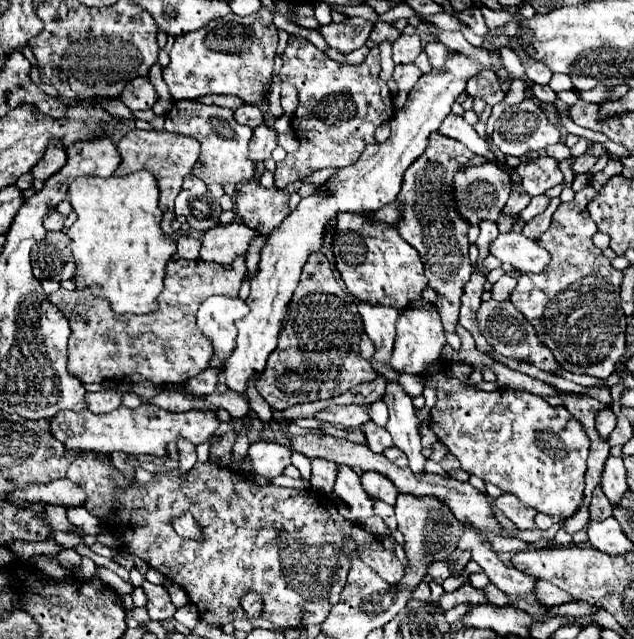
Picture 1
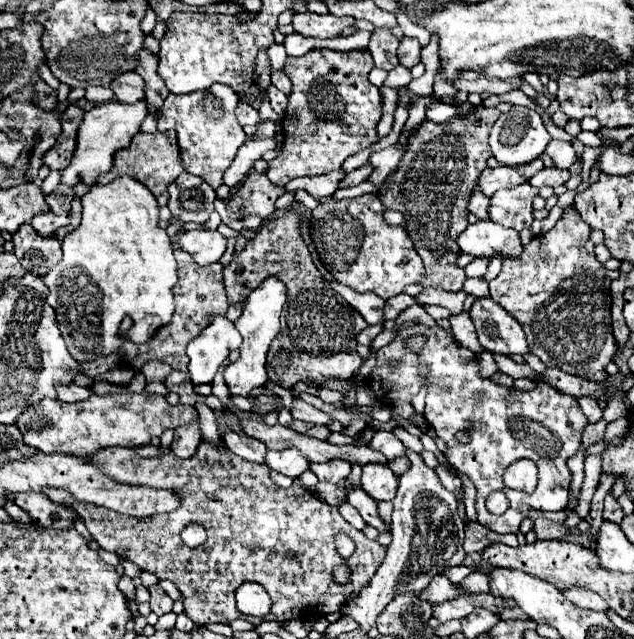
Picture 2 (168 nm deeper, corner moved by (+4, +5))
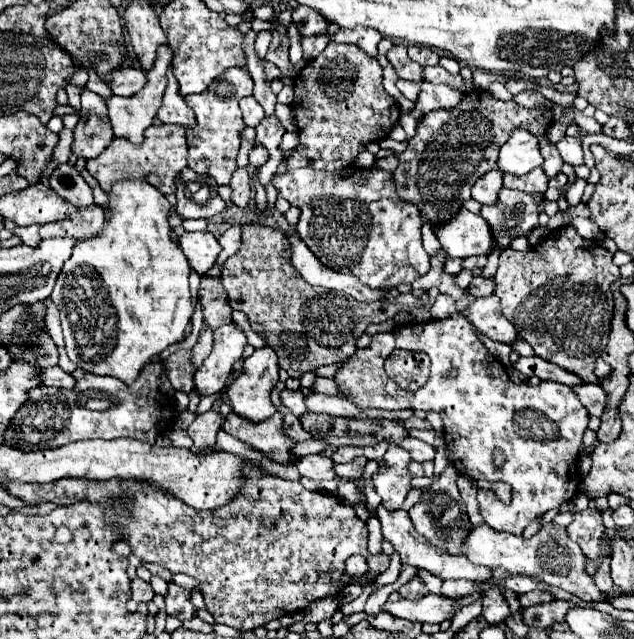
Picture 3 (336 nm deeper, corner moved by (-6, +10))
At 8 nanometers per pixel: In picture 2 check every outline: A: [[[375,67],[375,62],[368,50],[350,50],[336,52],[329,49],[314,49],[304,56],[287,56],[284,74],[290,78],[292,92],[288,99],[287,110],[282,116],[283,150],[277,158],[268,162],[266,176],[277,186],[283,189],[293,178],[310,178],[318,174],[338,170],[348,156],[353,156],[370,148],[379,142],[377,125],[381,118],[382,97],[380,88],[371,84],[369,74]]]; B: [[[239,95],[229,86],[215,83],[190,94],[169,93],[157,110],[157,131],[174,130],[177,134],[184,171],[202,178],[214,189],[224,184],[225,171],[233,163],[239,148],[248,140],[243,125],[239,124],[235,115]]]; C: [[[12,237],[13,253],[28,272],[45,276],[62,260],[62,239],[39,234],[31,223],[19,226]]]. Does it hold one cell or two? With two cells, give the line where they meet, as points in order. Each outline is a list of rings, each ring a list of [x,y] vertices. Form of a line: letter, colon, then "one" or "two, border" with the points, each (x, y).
A: one
B: one
C: one

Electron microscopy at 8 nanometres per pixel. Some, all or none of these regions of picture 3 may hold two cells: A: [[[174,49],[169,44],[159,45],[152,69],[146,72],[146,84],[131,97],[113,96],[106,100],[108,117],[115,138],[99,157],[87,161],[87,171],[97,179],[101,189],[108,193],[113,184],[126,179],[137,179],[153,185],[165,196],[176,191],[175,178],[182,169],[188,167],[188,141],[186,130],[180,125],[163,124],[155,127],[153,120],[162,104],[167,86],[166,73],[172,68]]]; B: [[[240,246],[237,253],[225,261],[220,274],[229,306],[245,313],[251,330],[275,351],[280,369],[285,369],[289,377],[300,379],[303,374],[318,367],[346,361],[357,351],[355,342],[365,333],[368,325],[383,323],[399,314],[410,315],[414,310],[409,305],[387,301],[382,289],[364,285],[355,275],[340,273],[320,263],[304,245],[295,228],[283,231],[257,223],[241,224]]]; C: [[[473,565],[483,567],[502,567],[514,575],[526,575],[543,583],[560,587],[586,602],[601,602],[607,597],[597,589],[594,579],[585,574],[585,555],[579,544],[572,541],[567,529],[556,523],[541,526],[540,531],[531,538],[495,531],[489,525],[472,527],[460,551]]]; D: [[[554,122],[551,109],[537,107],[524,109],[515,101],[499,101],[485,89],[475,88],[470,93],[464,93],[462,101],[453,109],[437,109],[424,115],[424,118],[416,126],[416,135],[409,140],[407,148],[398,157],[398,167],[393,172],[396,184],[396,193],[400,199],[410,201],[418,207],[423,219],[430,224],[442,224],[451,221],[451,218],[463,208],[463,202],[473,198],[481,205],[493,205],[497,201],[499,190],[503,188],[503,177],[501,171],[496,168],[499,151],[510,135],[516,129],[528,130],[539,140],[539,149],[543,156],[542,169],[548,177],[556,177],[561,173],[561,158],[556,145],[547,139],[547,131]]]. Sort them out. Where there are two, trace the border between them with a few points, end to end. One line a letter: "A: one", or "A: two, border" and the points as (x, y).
A: two, border (151, 125), (143, 132), (143, 140), (140, 143), (133, 142), (124, 137), (115, 138)
B: two, border (285, 231), (290, 262), (309, 284), (339, 290), (363, 302), (384, 298)
C: one
D: two, border (495, 168), (485, 172), (472, 185), (470, 188), (471, 197)

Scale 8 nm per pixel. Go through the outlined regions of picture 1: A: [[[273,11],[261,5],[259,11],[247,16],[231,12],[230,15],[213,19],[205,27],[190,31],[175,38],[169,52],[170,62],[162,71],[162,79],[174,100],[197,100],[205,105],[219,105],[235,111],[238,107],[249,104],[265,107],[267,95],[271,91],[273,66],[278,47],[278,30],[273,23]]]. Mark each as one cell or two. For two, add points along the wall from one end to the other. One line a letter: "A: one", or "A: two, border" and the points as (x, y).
A: two, border (196, 99), (205, 94), (233, 94), (245, 103)

